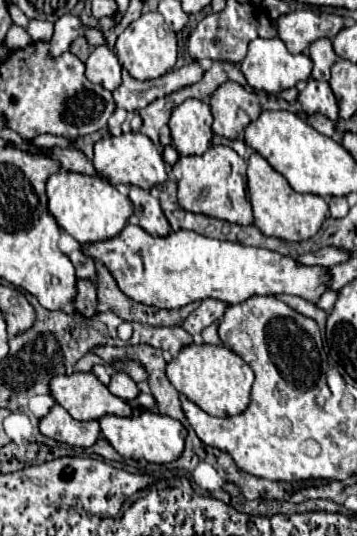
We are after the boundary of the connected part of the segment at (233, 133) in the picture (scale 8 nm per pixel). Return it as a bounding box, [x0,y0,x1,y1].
[210,81,288,139]

